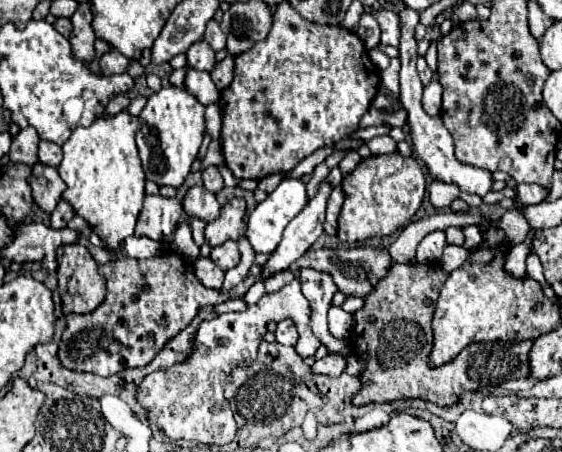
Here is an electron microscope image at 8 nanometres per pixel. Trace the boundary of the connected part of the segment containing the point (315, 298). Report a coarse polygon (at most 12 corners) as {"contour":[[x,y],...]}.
{"contour":[[300,270],[302,294],[312,306],[310,326],[328,352],[348,354],[328,332],[326,312],[338,292],[328,272]]}

